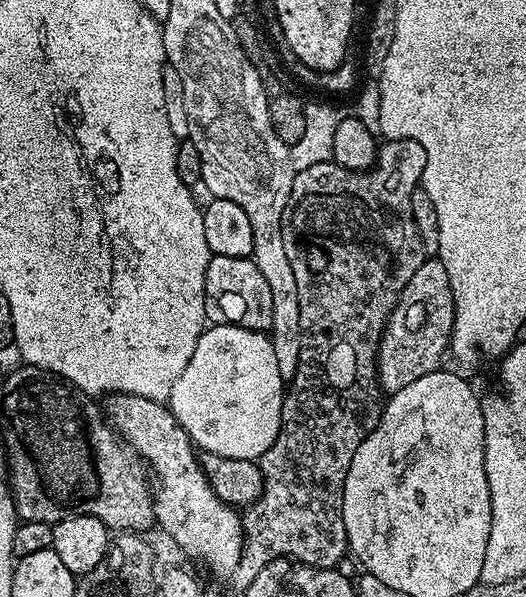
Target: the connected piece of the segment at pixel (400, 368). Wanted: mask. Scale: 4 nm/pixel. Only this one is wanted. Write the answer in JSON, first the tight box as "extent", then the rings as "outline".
{"extent":[376,257,456,392],"outline":[[[428,257],[418,267],[406,288],[400,294],[396,308],[390,313],[388,323],[384,326],[384,334],[380,336],[380,347],[376,350],[376,378],[381,392],[401,391],[419,377],[441,368],[443,357],[447,356],[451,346],[453,319],[456,310],[453,305],[453,290],[446,274],[445,266],[438,257]]]}

